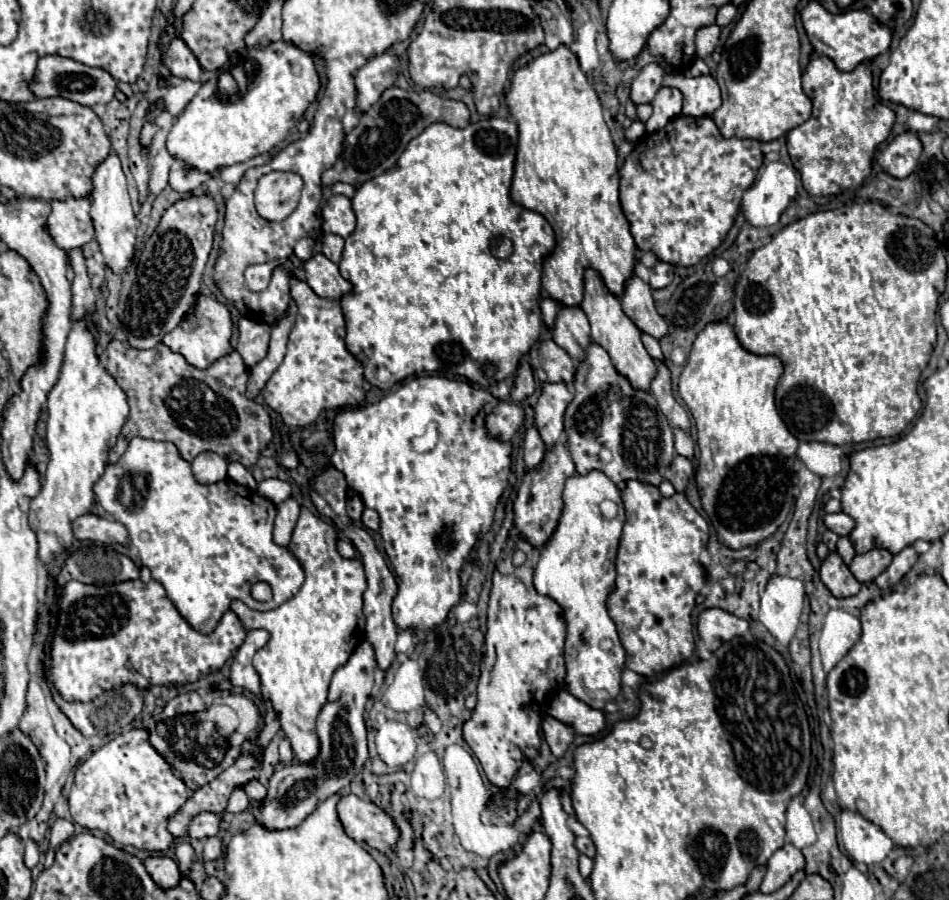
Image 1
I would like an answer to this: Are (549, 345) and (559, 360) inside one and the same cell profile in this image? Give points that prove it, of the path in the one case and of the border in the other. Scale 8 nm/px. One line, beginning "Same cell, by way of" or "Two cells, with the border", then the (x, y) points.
Same cell, by way of (554, 353)

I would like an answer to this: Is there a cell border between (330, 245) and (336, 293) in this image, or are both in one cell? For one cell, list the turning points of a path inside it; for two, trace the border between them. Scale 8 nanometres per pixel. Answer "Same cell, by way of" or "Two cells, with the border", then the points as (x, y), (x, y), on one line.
Two cells, with the border (318, 250), (323, 255), (325, 255), (325, 257), (328, 257), (331, 261), (333, 261), (333, 263), (338, 264)

